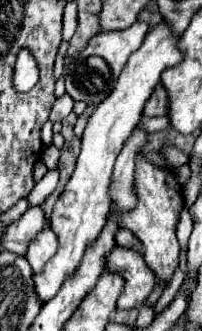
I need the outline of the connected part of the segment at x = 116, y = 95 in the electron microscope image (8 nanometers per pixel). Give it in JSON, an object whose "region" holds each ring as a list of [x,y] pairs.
{"region":[[[165,23],[153,27],[145,37],[145,43],[127,59],[113,91],[95,107],[93,115],[89,117],[89,123],[83,131],[83,143],[75,171],[69,183],[65,185],[65,191],[57,199],[51,215],[51,229],[59,239],[59,249],[47,261],[43,273],[33,275],[35,293],[41,303],[47,303],[57,295],[65,279],[69,279],[69,275],[73,275],[81,265],[85,249],[93,245],[97,241],[97,235],[103,231],[109,215],[109,185],[113,177],[115,159],[121,153],[123,143],[137,127],[143,105],[153,93],[153,87],[159,83],[161,71],[177,65],[181,61],[179,53],[181,51],[177,49],[177,37],[169,33],[169,27]]]}

